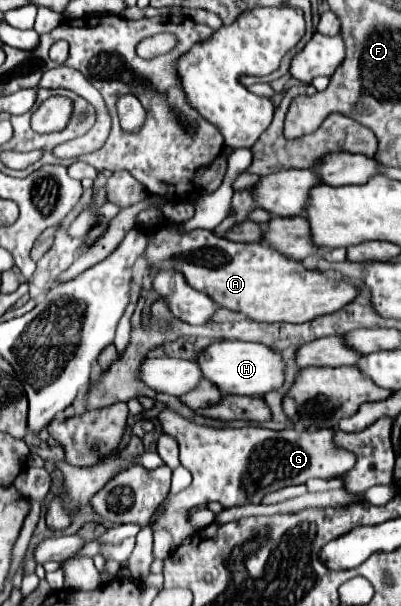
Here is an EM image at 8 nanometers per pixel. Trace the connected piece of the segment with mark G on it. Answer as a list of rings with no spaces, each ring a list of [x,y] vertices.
[[[163,407],[157,419],[163,431],[177,439],[181,449],[181,465],[187,467],[193,475],[193,483],[169,501],[165,513],[153,525],[153,529],[165,527],[173,537],[185,533],[183,527],[187,525],[187,513],[195,507],[205,507],[211,501],[217,501],[223,507],[245,503],[257,505],[267,493],[281,487],[307,483],[315,477],[329,481],[355,467],[355,455],[337,447],[335,429],[317,429],[303,433],[295,429],[271,431],[263,427],[215,429],[193,423],[169,407]]]

